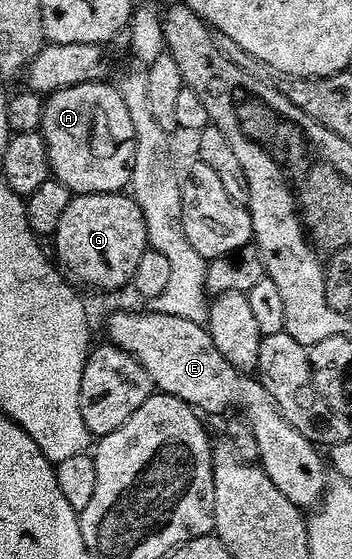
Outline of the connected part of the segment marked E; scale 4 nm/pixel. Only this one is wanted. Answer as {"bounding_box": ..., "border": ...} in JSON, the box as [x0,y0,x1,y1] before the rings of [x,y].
{"bounding_box":[107,308,326,508],"border":[[[144,308],[120,310],[108,318],[107,341],[133,354],[150,372],[152,385],[161,394],[172,394],[205,415],[227,415],[231,406],[240,406],[239,413],[247,418],[254,440],[258,440],[259,465],[274,480],[274,488],[301,508],[311,507],[321,497],[326,486],[321,451],[287,422],[259,377],[245,376],[218,352],[207,325]]]}

